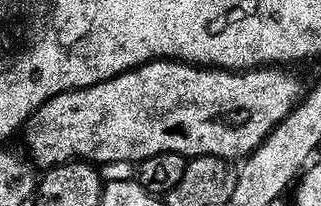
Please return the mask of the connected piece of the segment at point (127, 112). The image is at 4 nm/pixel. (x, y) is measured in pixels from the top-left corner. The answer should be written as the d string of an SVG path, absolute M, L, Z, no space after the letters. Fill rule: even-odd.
M158 60L125 72L114 80L85 88L82 92L64 92L38 108L24 125L29 156L41 170L64 164L84 162L89 166L127 164L140 166L161 156L185 156L206 160L240 161L249 156L293 113L303 99L303 88L289 70L249 70L244 74L222 74L197 66Z

